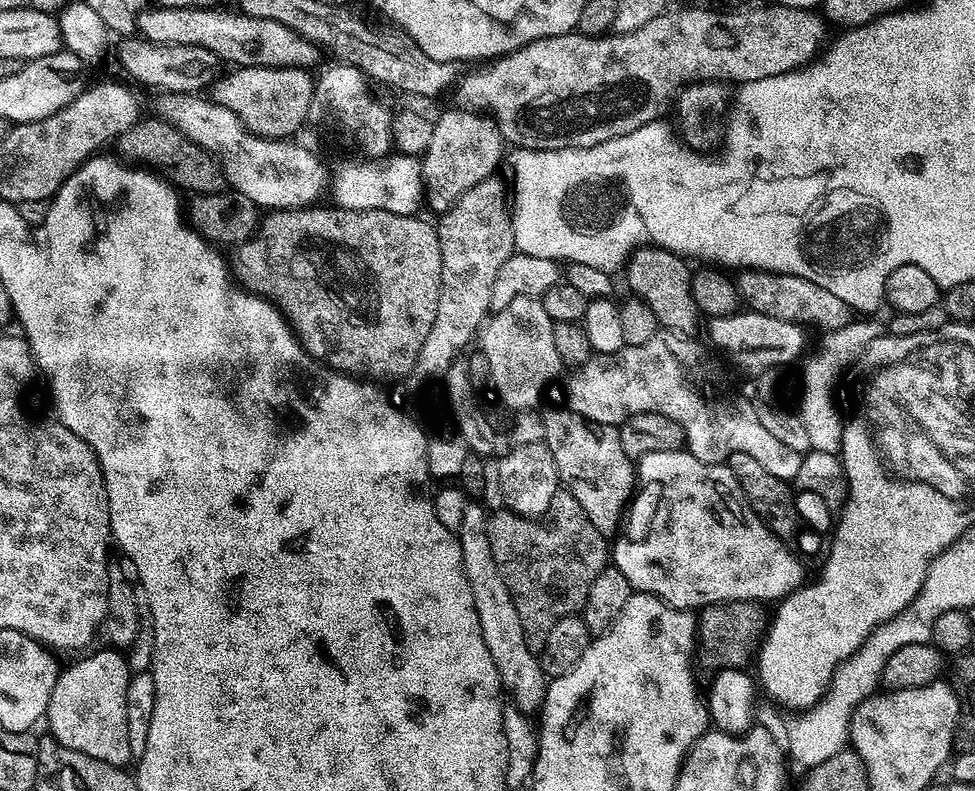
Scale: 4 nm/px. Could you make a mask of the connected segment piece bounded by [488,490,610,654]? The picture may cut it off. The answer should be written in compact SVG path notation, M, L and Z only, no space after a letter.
M566 490L556 492L549 508L537 519L499 511L488 517L490 554L494 554L498 574L502 574L502 582L510 590L514 610L518 610L526 646L539 654L554 622L583 609L590 582L609 563L610 544Z

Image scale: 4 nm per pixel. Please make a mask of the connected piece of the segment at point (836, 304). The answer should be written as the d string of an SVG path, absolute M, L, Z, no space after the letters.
M743 269L737 273L734 283L743 305L749 311L765 314L766 317L793 321L801 326L814 324L826 329L826 332L845 329L852 318L851 309L830 290L823 289L822 286L810 282L809 279L798 278L797 275Z

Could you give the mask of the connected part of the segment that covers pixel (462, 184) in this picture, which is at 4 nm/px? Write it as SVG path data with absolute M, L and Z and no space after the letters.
M450 108L433 121L434 133L430 146L421 157L421 176L424 182L425 205L443 214L456 204L468 190L491 179L504 160L504 143L496 125L483 115L471 110Z

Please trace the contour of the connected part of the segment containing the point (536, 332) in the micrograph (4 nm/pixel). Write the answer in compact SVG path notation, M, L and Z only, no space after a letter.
M519 296L510 302L510 306L495 309L478 333L478 348L486 354L486 362L490 362L491 387L496 387L501 402L517 413L535 409L544 387L562 371L558 350L554 350L554 321L546 314L543 299L535 296Z

